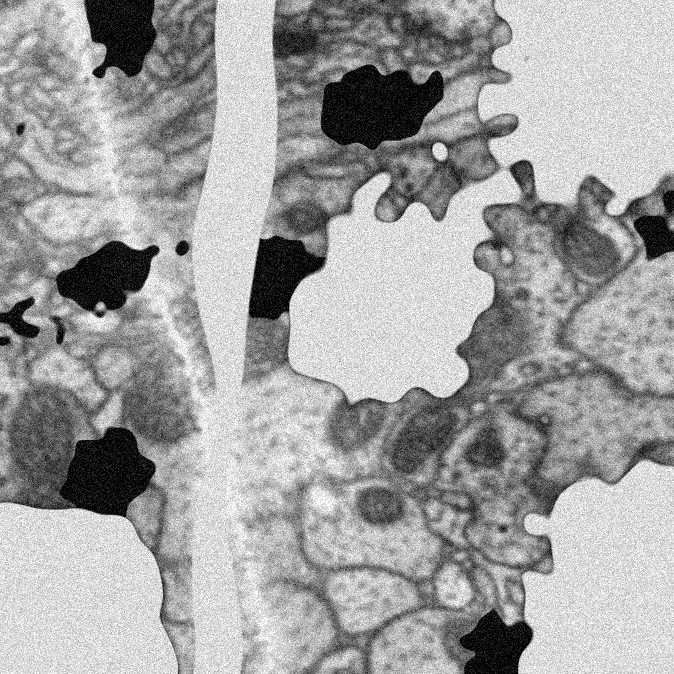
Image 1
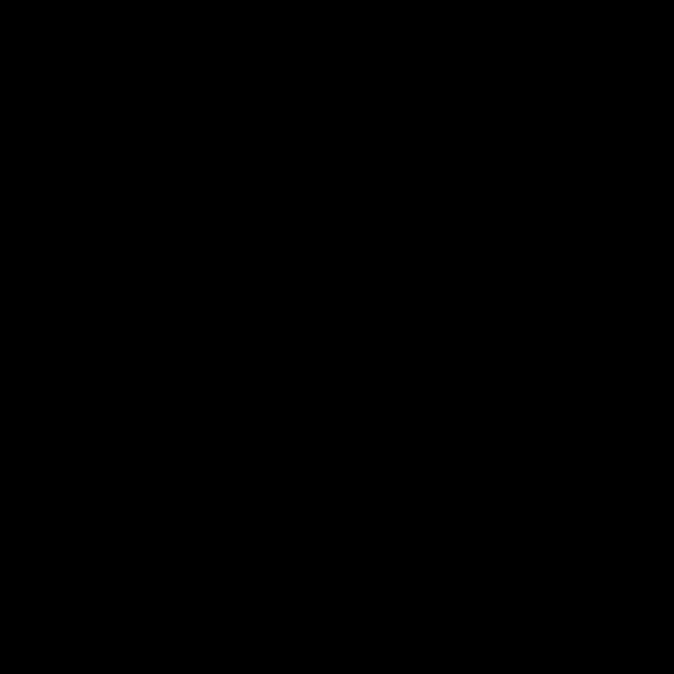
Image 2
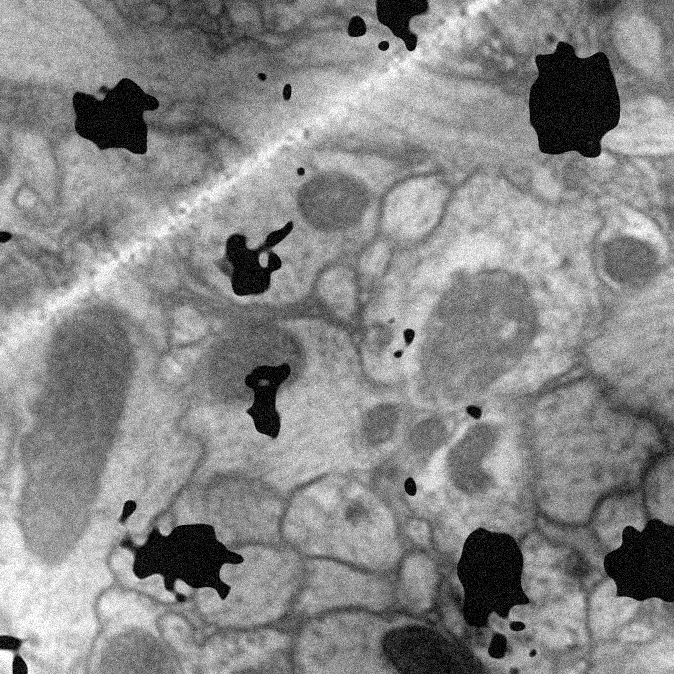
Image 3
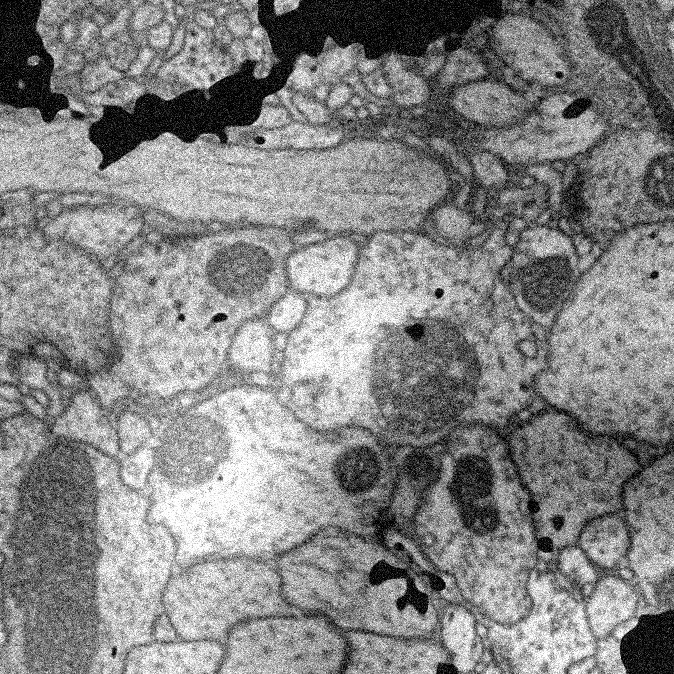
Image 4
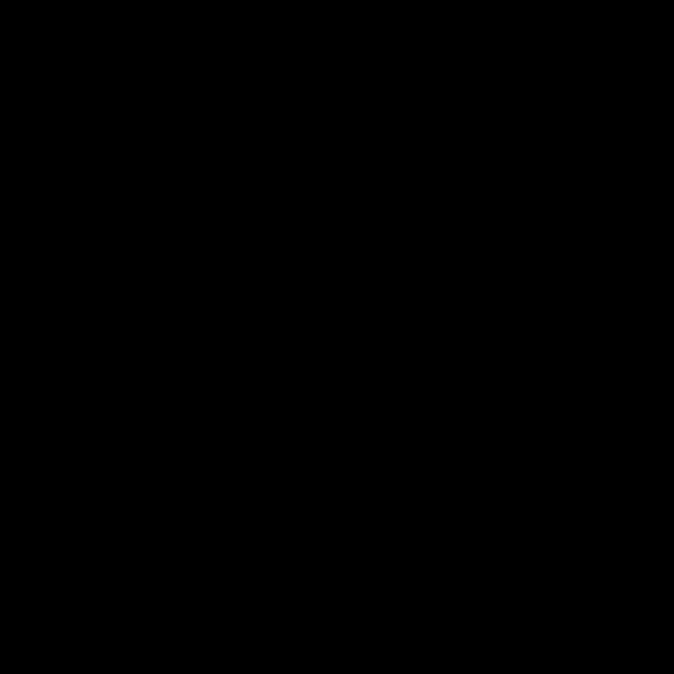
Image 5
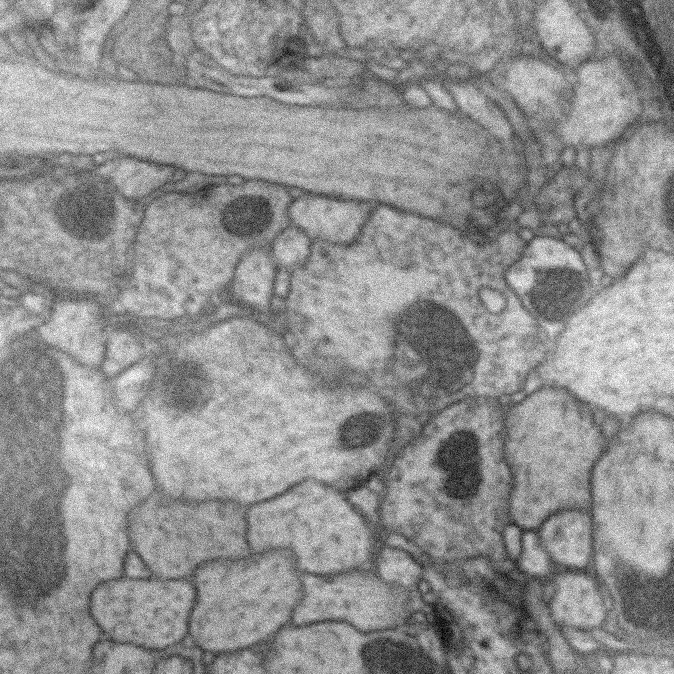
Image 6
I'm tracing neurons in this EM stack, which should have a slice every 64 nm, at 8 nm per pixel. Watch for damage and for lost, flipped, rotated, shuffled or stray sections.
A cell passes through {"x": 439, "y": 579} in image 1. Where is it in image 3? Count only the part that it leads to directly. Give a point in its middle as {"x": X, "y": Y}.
{"x": 420, "y": 582}

